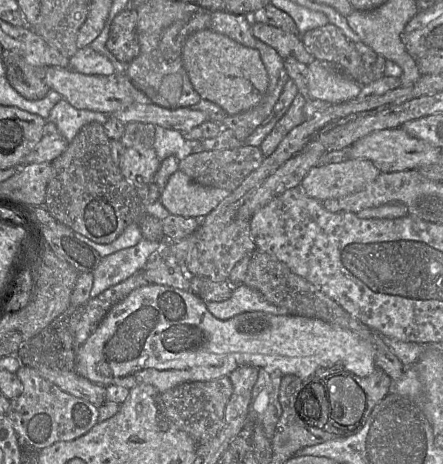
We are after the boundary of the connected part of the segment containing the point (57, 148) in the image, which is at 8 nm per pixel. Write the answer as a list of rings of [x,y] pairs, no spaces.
[[[47,121],[40,141],[34,149],[22,159],[22,165],[42,162],[51,163],[65,151],[67,145],[68,143],[59,133],[56,125]]]

